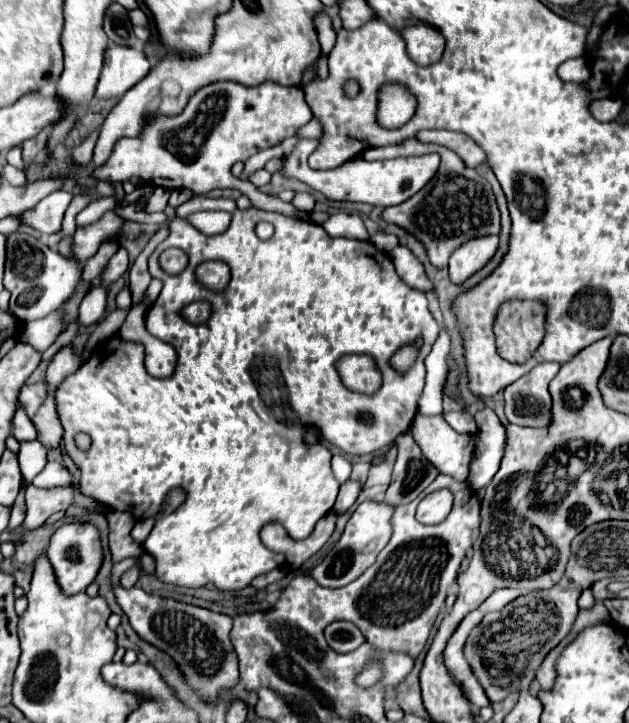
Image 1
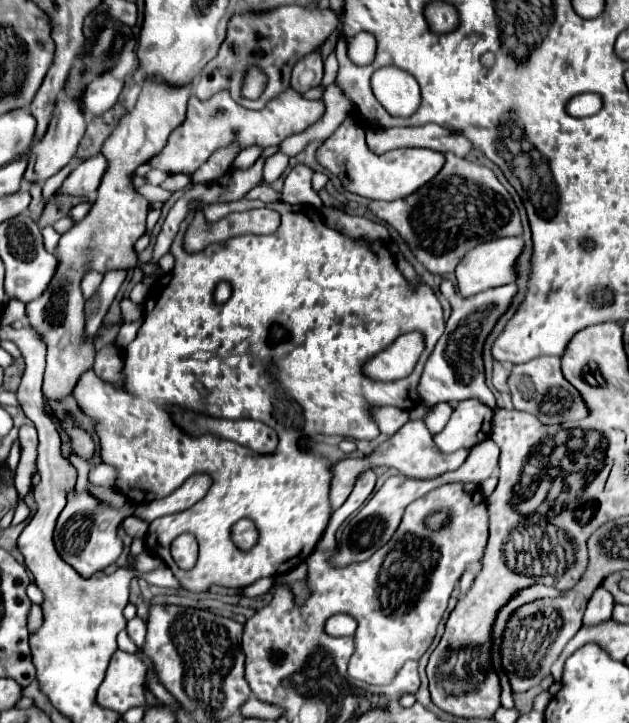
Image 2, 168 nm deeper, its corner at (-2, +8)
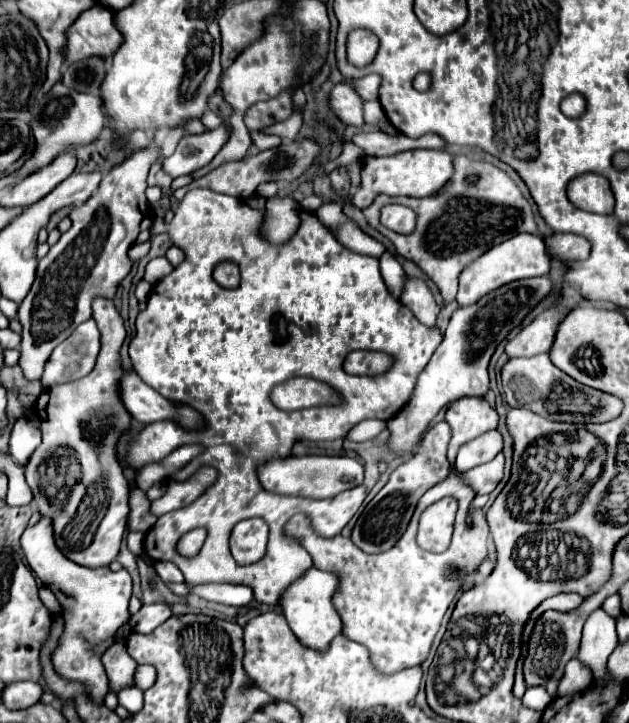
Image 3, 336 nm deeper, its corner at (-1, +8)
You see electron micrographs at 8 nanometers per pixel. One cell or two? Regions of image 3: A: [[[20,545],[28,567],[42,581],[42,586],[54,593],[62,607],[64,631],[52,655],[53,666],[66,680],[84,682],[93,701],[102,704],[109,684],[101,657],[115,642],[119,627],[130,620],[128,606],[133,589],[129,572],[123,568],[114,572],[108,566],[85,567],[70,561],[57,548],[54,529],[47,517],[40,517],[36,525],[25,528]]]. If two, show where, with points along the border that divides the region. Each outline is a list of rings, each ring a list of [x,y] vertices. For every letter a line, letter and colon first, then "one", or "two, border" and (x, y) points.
A: one

